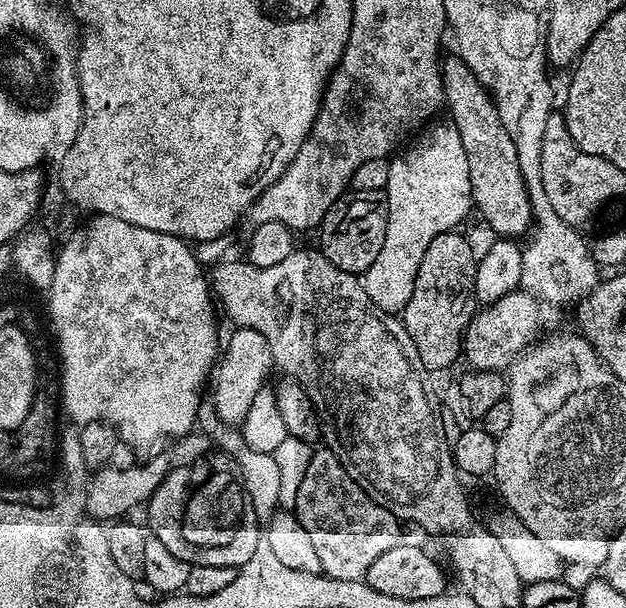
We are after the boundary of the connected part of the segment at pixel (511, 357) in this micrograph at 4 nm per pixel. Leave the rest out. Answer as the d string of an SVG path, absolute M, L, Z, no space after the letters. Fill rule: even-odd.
M517 289L498 301L481 306L472 316L464 334L462 355L464 359L468 358L467 366L477 371L500 371L511 368L513 362L519 359L537 338L536 330L539 329L540 323L536 320L535 305L537 306L533 296L523 289Z

